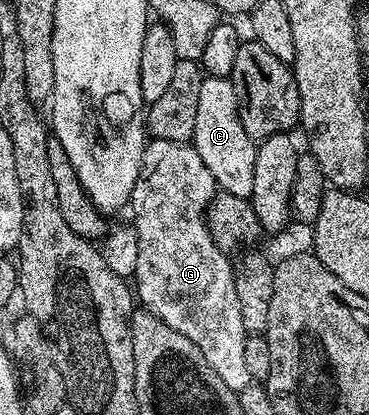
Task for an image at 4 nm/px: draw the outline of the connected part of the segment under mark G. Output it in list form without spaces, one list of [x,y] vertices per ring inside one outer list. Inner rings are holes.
[[[150,139],[146,143],[145,153],[141,159],[139,178],[131,190],[127,205],[128,211],[133,211],[131,226],[137,231],[137,237],[139,238],[139,259],[135,262],[135,270],[133,271],[131,280],[135,285],[135,296],[139,301],[140,307],[144,311],[151,313],[155,318],[159,318],[167,326],[171,326],[171,330],[177,330],[179,334],[186,336],[203,354],[203,358],[211,366],[214,374],[219,378],[223,378],[223,386],[227,386],[230,392],[241,393],[244,388],[251,384],[251,381],[249,379],[249,371],[247,370],[247,357],[243,355],[243,346],[245,345],[247,333],[243,326],[243,318],[239,315],[239,294],[235,294],[235,278],[233,277],[235,268],[231,263],[230,257],[226,253],[221,252],[217,243],[211,238],[209,226],[205,222],[205,213],[209,211],[209,203],[213,201],[218,191],[219,189],[215,178],[211,174],[211,170],[207,170],[207,165],[203,163],[203,158],[199,158],[199,154],[194,150],[192,143],[186,142],[180,144],[179,142],[154,139]]]

